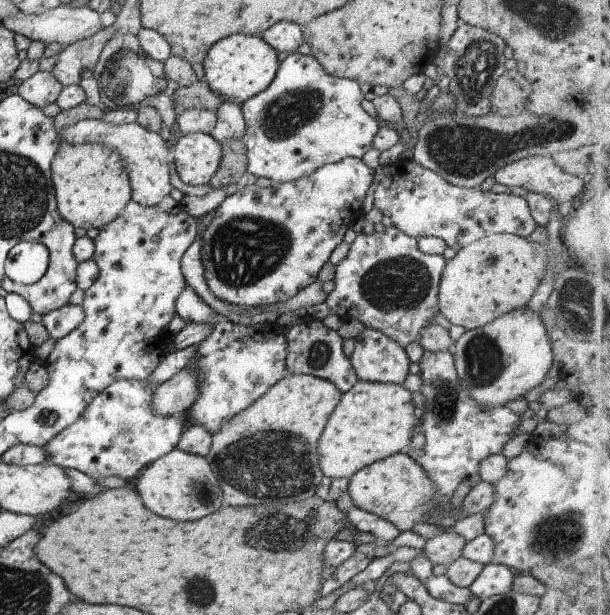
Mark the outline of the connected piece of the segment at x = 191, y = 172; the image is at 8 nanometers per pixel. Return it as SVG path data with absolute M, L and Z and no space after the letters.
M189 133L174 146L174 164L186 185L206 185L221 164L222 144L210 134Z

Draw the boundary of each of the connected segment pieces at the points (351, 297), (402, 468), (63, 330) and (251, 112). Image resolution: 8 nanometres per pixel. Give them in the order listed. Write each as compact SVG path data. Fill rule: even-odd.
M393 225L384 232L373 234L360 233L352 242L350 251L344 260L336 266L334 290L327 295L325 303L330 312L343 321L356 319L365 323L366 328L375 329L402 347L419 342L420 332L432 324L433 316L439 313L438 290L442 272L447 261L442 255L430 255L420 252L417 239L402 233Z
M405 452L374 462L350 479L347 492L353 505L390 522L400 533L412 531L416 524L425 522L423 517L432 509L443 505L435 500L435 485L426 477L424 470Z
M66 304L64 307L44 315L41 323L48 332L48 336L58 341L77 328L82 320L81 306Z
M292 53L284 58L274 81L264 93L250 98L241 106L247 125L241 139L247 157L246 171L257 178L286 183L309 176L318 168L347 157L362 159L373 148L373 139L379 127L378 120L362 108L365 96L360 87L351 79L331 76L311 54Z

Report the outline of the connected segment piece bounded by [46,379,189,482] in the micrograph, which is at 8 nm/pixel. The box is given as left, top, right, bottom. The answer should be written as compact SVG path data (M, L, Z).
M123 379L110 384L72 425L48 442L48 462L78 470L94 482L108 476L135 481L146 466L177 447L189 422L184 413L162 415L154 411L152 402L156 388L147 379Z

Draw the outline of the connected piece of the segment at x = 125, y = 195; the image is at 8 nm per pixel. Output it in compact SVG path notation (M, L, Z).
M62 144L51 165L57 208L75 228L102 229L113 222L131 202L129 173L119 153L103 145Z

